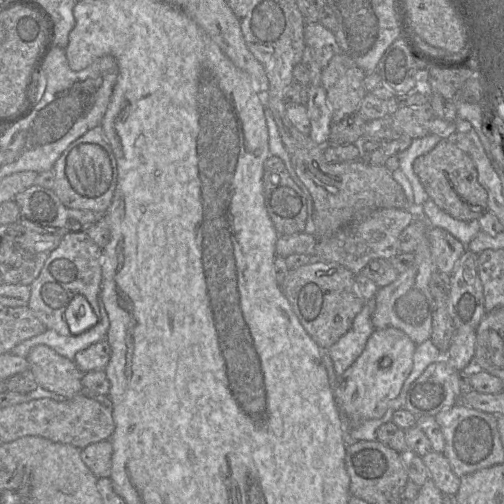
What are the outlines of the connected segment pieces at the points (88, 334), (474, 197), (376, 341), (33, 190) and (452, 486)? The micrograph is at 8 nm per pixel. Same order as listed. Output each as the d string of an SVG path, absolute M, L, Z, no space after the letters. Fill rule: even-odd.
M101 299L99 310L98 323L81 334L63 336L54 330L46 329L43 333L22 341L16 345L10 353L26 358L33 347L46 345L55 350L58 354L74 361L77 352L86 349L96 342L106 340L109 319Z
M442 139L431 151L417 157L413 170L430 200L453 218L478 220L488 211L488 194L478 182L475 164L453 139Z
M397 328L375 329L372 332L363 352L342 376L337 376L333 388L336 404L350 427L384 415L389 402L399 395L412 370L415 348L416 344L409 336Z
M35 184L18 193L14 200L22 218L42 227L67 229L68 233L85 232L99 220L99 216L90 210L66 207L53 189Z
M430 451L422 456L424 465L429 471L429 478L444 495L456 495L461 477L457 476L442 452Z

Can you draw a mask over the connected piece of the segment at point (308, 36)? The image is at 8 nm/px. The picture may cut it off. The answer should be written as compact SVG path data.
M321 23L307 24L304 28L305 45L311 52L311 57L323 69L332 57L341 52L333 31Z

